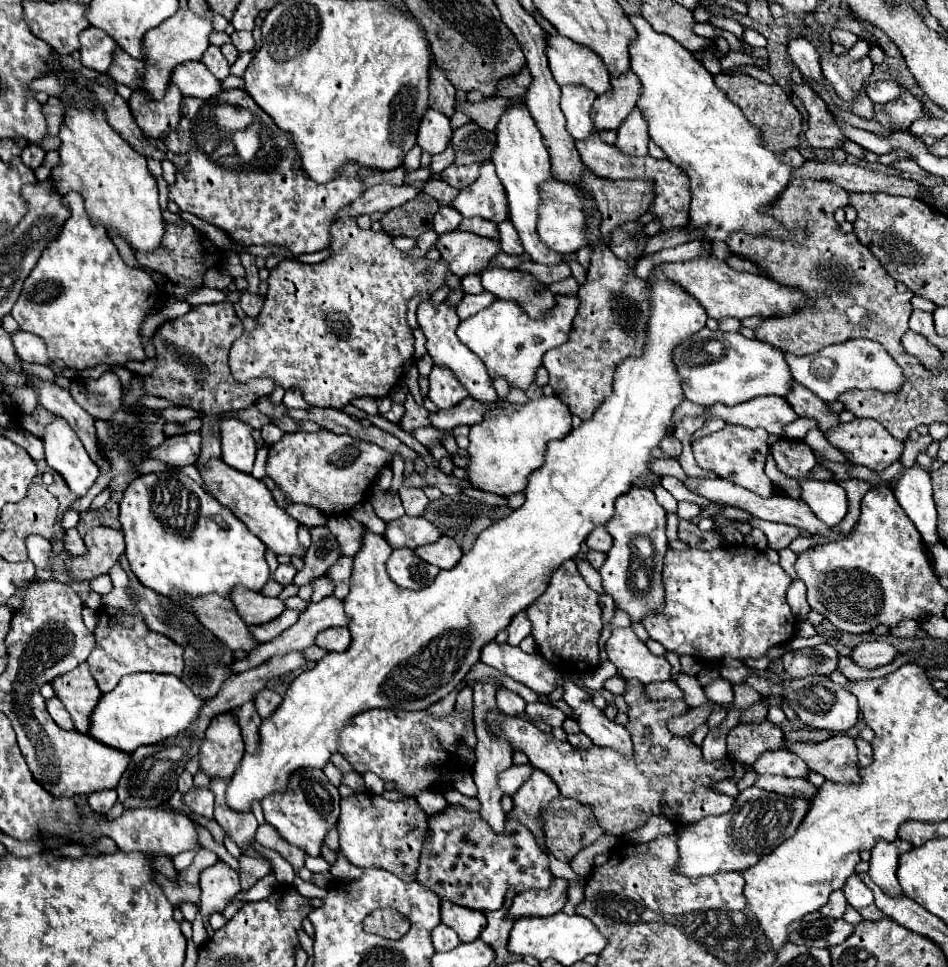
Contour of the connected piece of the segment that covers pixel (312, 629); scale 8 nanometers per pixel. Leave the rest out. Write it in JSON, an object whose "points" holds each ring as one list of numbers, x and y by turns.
{"points":[[327,596,327,598,323,598,323,600,317,602,317,604,315,604,315,602,309,602,305,614,299,616,297,624,293,624,289,630,285,630,285,632,279,634,277,638,273,638,273,640,261,644,261,648,255,648,245,660,233,662,231,668,233,668,233,672,245,672,245,670,249,670,249,668,255,668,255,666,263,664,263,662,269,660,271,656,287,654,287,652,291,652,291,650,305,650,305,648,309,648,309,646,315,644,315,638,317,638,319,632,323,632,323,630,327,630,327,628,335,628,335,626,349,626,349,616,347,616,345,610,343,610,343,600,337,600,335,596]]}

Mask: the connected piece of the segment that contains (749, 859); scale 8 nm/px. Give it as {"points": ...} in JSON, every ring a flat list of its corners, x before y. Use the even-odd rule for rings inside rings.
{"points":[[755,786,747,788,745,792,741,792,733,804,733,808,727,814,721,816,705,816,699,822,691,824,689,828,679,828,677,836,679,836,679,854,681,854,681,862,679,862,679,872,687,874,687,876,705,876,705,874,717,874,717,872,725,872,725,870,745,870,751,868,753,864,759,862,761,856,767,856,769,852,773,852,773,844,783,844,787,838,791,838,795,834,795,830,801,826,801,822,805,820,805,814,809,812,811,802,803,796,777,796,773,792,765,792,759,790]]}

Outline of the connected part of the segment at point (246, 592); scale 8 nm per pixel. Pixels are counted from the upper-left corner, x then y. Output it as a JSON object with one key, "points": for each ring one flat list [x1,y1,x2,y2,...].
{"points":[[237,586,231,594,231,600,233,600,239,616,247,624,267,624,269,620,281,616,281,612,285,610,283,600,269,598,261,592,253,592,245,586]]}

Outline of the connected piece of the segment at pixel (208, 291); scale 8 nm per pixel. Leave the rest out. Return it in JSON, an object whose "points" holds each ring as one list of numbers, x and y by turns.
{"points":[[202,286,193,293,185,296,185,301,189,302,192,306,200,304,214,304,226,300,226,293,221,290,208,288]]}

